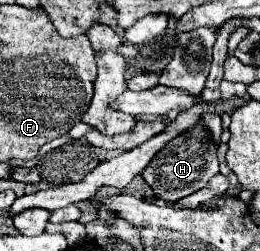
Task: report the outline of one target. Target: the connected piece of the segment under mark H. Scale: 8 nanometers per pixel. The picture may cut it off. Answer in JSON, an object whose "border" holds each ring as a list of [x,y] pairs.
{"border":[[[203,120],[197,122],[193,128],[187,128],[177,138],[167,142],[153,160],[145,166],[141,172],[143,180],[153,188],[157,198],[163,198],[165,202],[177,202],[185,198],[187,194],[193,194],[195,190],[201,190],[207,186],[207,182],[219,172],[219,160],[217,160],[217,144],[213,142],[211,132],[205,128]]]}

